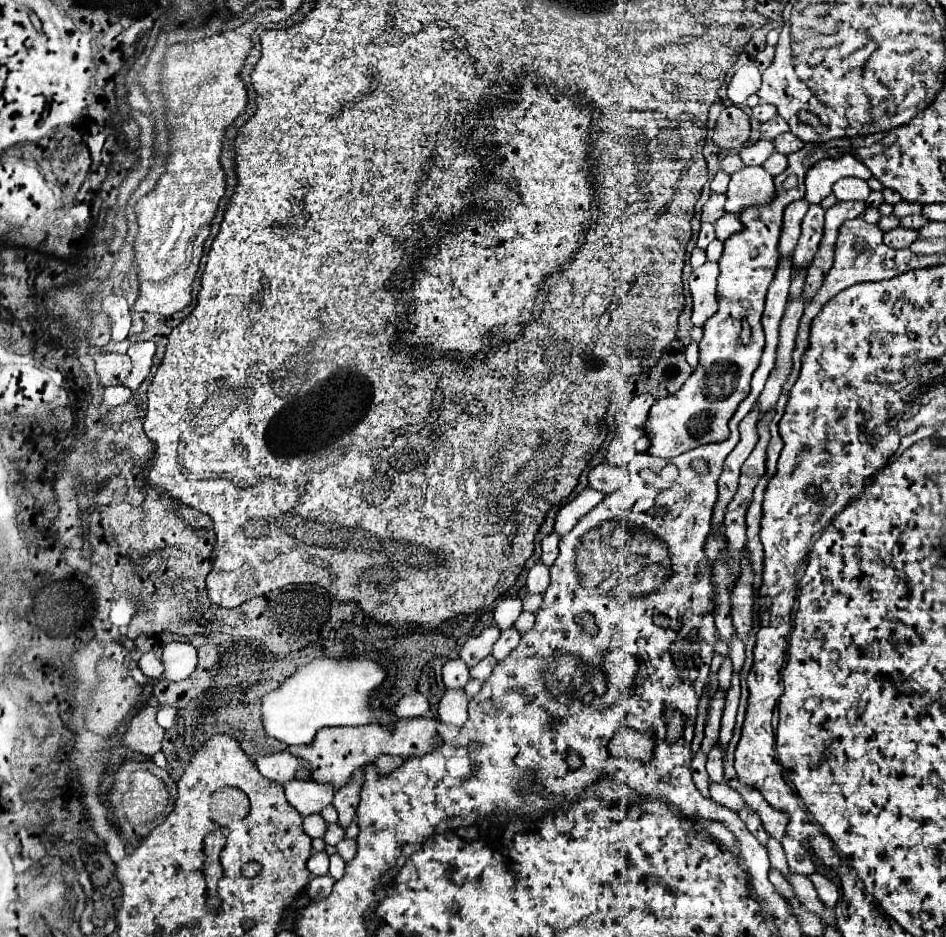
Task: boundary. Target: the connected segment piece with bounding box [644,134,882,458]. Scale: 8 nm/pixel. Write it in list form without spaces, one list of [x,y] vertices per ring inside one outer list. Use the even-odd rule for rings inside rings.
[[[868,134],[864,138],[844,138],[818,144],[806,144],[796,154],[788,154],[788,168],[774,178],[776,198],[766,206],[752,206],[740,214],[744,230],[730,236],[724,242],[724,252],[720,258],[720,276],[718,276],[718,312],[704,324],[704,338],[700,342],[700,366],[690,374],[688,382],[672,396],[656,400],[648,412],[644,432],[650,438],[648,454],[658,458],[680,456],[702,444],[722,442],[728,438],[728,420],[738,410],[738,404],[748,396],[750,378],[760,362],[764,350],[764,332],[762,332],[762,310],[764,298],[774,272],[780,260],[778,238],[782,230],[784,208],[804,198],[804,176],[810,166],[816,162],[834,156],[834,146],[848,150],[850,146],[868,146],[880,140],[882,134]],[[788,176],[798,178],[796,188],[784,188]],[[744,326],[750,328],[750,342],[742,342]]]

